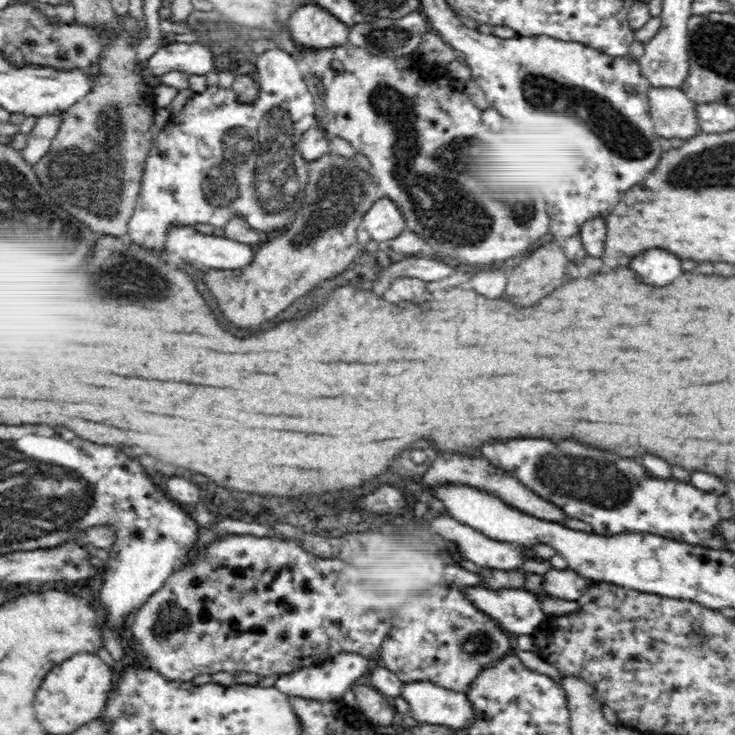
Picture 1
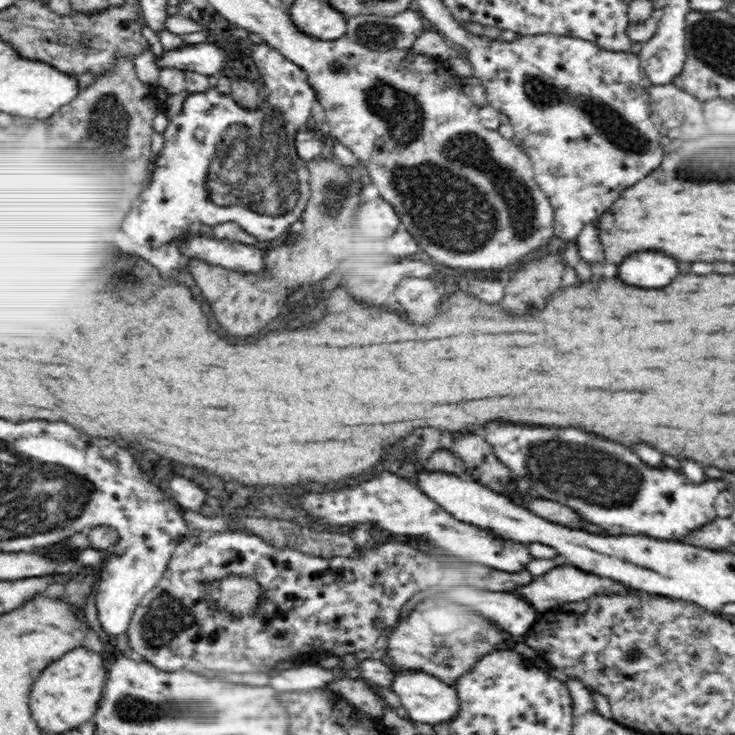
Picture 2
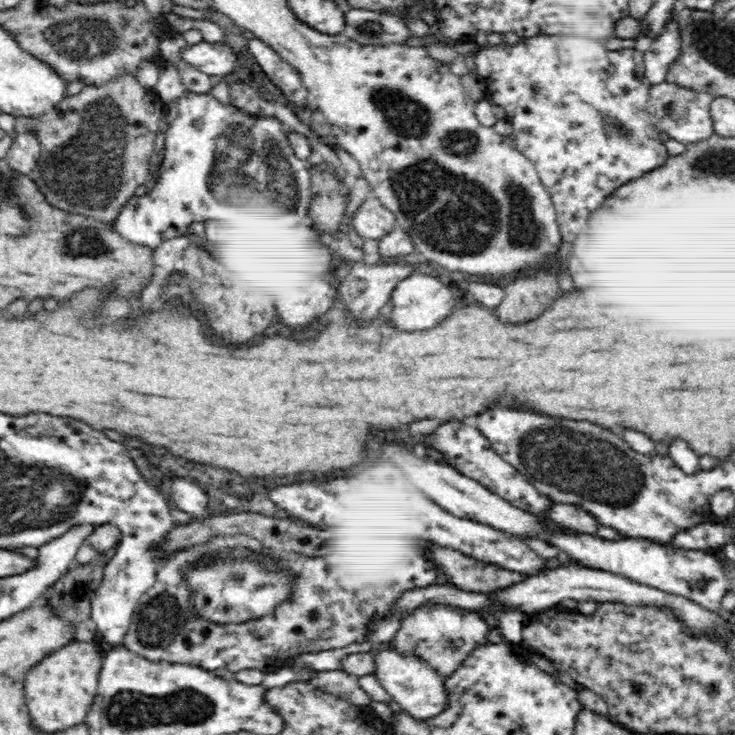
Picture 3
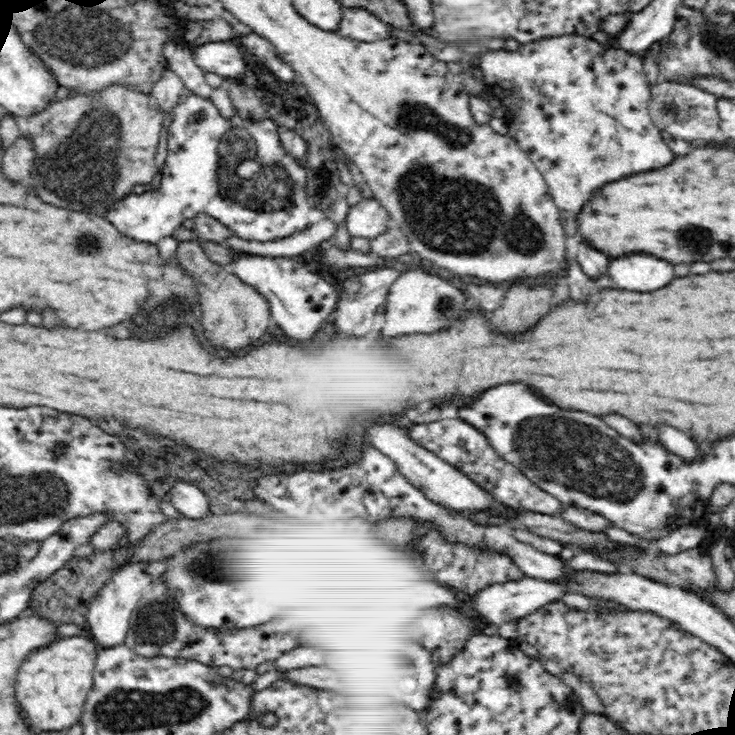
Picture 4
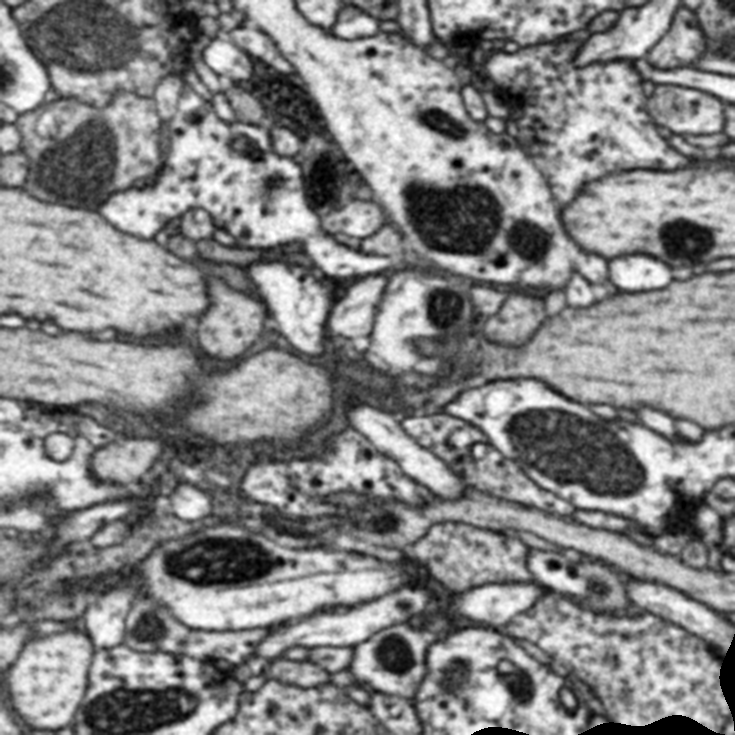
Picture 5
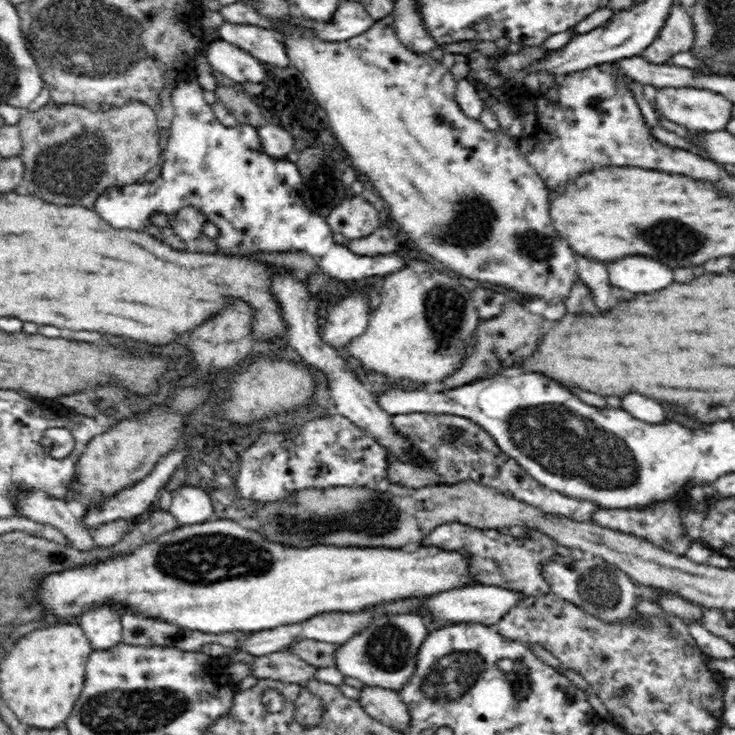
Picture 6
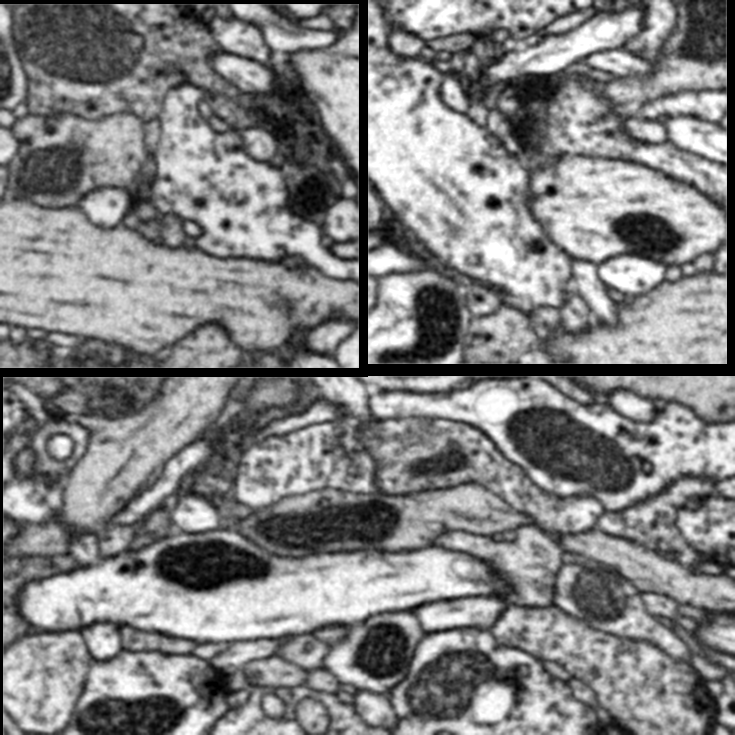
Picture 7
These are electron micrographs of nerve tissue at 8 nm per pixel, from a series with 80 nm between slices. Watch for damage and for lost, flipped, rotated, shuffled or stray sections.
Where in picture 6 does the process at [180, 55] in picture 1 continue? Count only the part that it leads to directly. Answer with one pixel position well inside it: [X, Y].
[223, 57]

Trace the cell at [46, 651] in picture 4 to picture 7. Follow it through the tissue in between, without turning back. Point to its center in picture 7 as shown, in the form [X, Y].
[38, 680]

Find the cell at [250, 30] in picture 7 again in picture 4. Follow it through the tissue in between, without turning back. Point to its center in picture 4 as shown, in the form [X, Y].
[254, 43]

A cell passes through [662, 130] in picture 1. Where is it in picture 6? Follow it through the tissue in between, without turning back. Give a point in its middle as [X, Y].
[702, 111]

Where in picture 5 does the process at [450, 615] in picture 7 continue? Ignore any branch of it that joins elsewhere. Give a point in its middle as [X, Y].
[495, 604]

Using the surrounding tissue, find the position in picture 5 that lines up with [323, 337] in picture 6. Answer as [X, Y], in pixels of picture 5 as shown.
[323, 337]

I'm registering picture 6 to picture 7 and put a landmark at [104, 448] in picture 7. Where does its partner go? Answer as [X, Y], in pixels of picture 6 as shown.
[101, 439]

